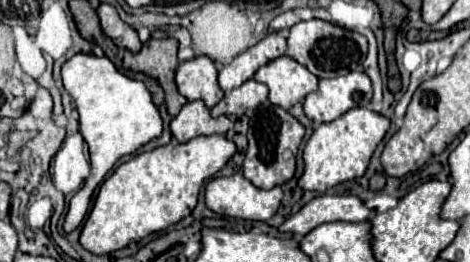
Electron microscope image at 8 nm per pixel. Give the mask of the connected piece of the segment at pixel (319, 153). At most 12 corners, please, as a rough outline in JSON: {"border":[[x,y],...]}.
{"border":[[365,107],[321,123],[299,187],[361,177],[389,119]]}

